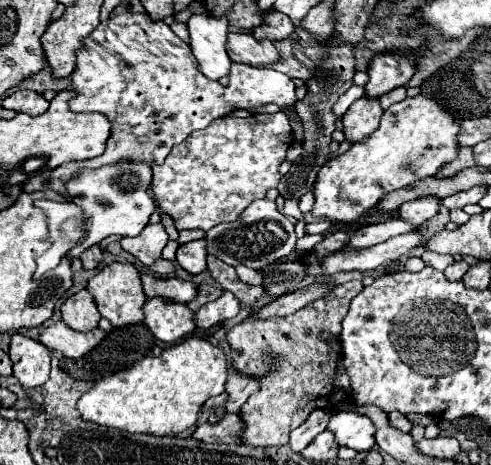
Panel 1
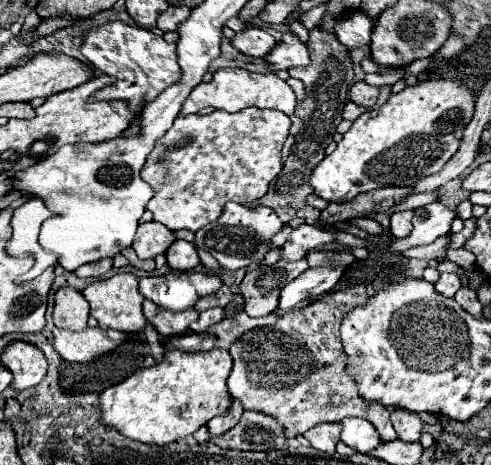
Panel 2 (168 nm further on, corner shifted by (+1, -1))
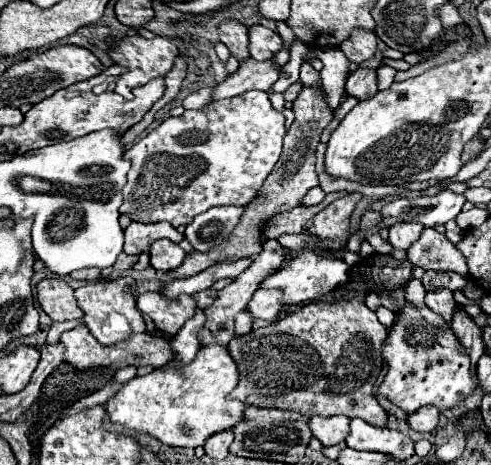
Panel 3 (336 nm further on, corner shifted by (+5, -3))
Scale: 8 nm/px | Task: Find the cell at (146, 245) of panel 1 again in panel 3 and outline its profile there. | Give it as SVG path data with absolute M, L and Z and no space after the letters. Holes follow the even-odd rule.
M131 222L125 228L125 252L127 254L149 254L151 244L155 240L169 238L171 242L181 242L183 234L179 234L169 222L157 222L157 224L141 224L141 222Z

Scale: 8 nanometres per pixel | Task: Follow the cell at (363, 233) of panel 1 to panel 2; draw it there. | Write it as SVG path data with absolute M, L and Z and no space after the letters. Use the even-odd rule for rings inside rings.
M327 266L327 268L305 270L295 280L287 282L285 288L281 288L277 308L287 312L309 296L321 296L321 294L329 292L337 284L337 280L341 278L343 272L345 272L345 266L337 266L337 268Z

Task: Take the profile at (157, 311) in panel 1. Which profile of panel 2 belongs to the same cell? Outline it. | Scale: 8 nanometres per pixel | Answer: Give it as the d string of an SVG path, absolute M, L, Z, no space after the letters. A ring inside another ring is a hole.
M143 300L143 312L145 312L145 318L157 328L157 332L163 338L185 334L185 330L189 330L189 324L193 320L197 320L197 316L199 316L199 312L195 308L189 308L183 312L169 312L169 310L159 308L151 300Z

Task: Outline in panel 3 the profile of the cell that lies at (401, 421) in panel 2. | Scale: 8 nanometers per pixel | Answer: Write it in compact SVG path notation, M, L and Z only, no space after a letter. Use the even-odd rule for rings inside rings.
M421 408L407 418L407 426L415 432L433 432L439 422L439 410Z

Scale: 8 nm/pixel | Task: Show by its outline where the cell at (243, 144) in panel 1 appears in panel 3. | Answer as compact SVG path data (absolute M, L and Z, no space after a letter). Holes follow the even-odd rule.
M261 90L217 100L211 110L185 110L179 118L169 116L127 150L131 170L127 174L127 184L123 186L123 214L145 224L165 220L177 228L181 224L187 226L211 206L247 206L279 160L283 152L283 136L285 116L271 106L267 92Z

